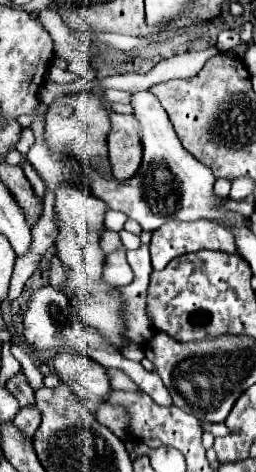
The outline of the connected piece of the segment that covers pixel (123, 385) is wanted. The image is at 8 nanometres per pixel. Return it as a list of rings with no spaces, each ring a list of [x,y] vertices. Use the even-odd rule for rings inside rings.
[[[106,370],[108,378],[110,378],[110,388],[112,390],[130,390],[130,392],[136,392],[138,386],[134,382],[130,382],[130,378],[124,376],[122,370]]]

